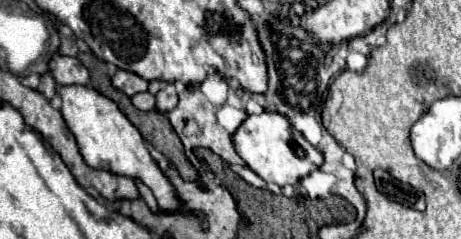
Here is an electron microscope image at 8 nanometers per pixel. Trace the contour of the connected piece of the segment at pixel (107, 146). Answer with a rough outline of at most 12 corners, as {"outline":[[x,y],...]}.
{"outline":[[88,85],[58,87],[60,113],[90,167],[140,177],[180,209],[140,131]]}

